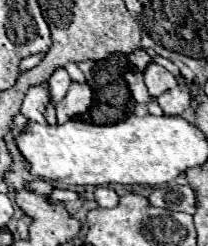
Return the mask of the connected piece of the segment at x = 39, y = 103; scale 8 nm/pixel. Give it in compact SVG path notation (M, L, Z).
M33 86L29 88L25 100L23 100L23 106L21 106L21 114L27 118L27 120L33 120L33 122L45 122L45 104L49 102L49 96L47 92L41 88L41 86Z

